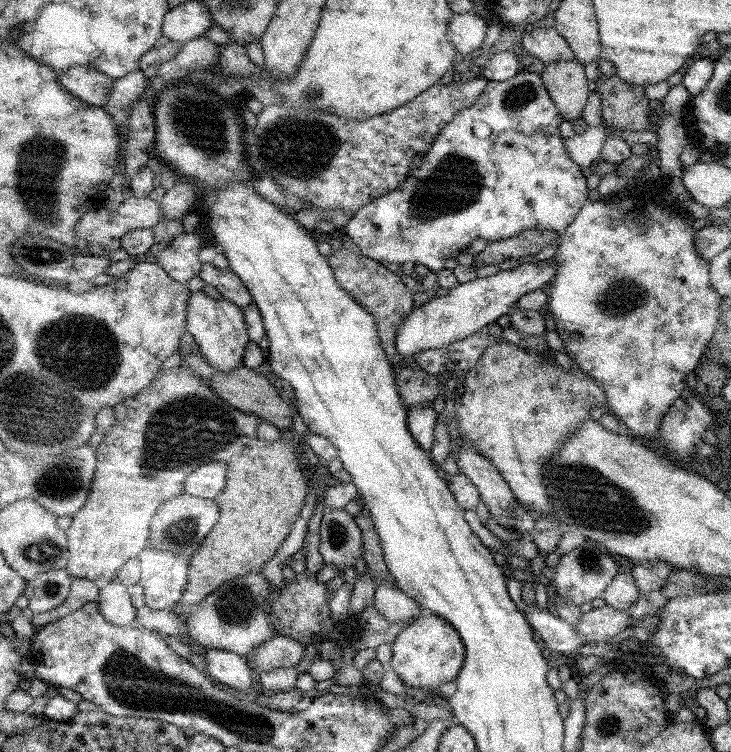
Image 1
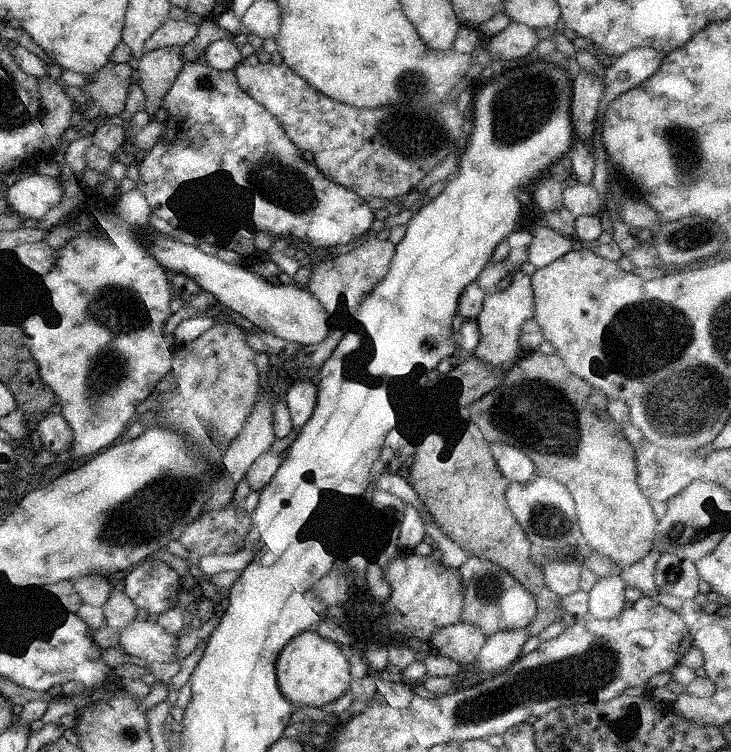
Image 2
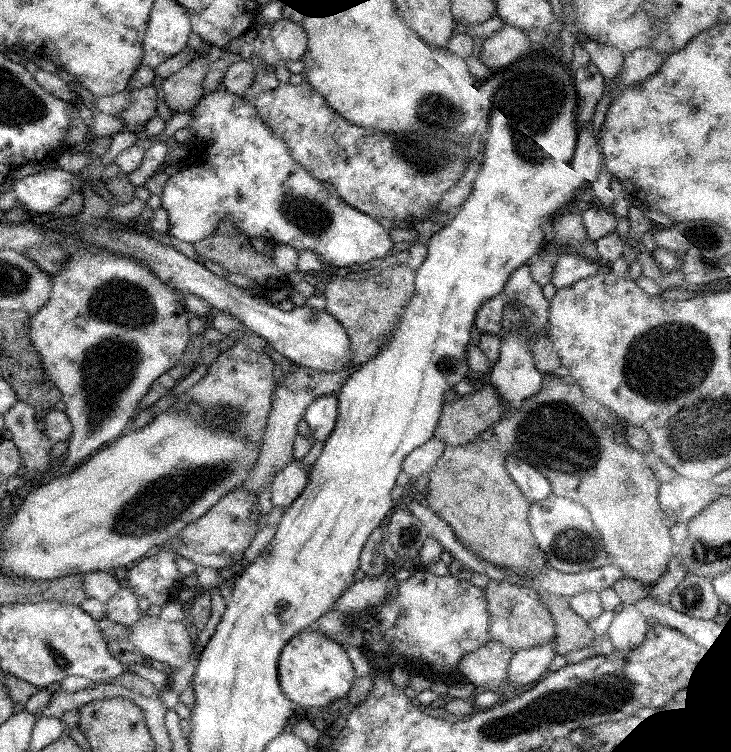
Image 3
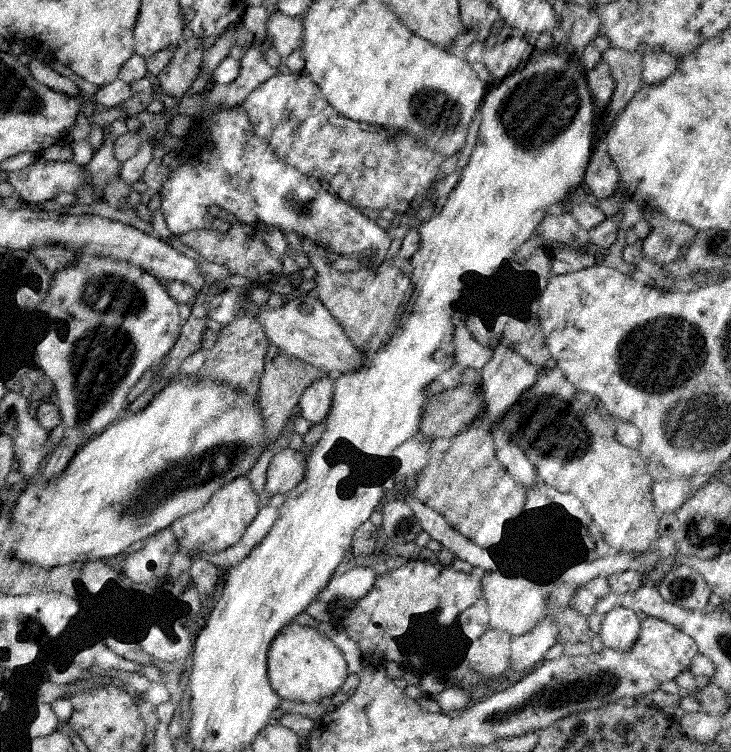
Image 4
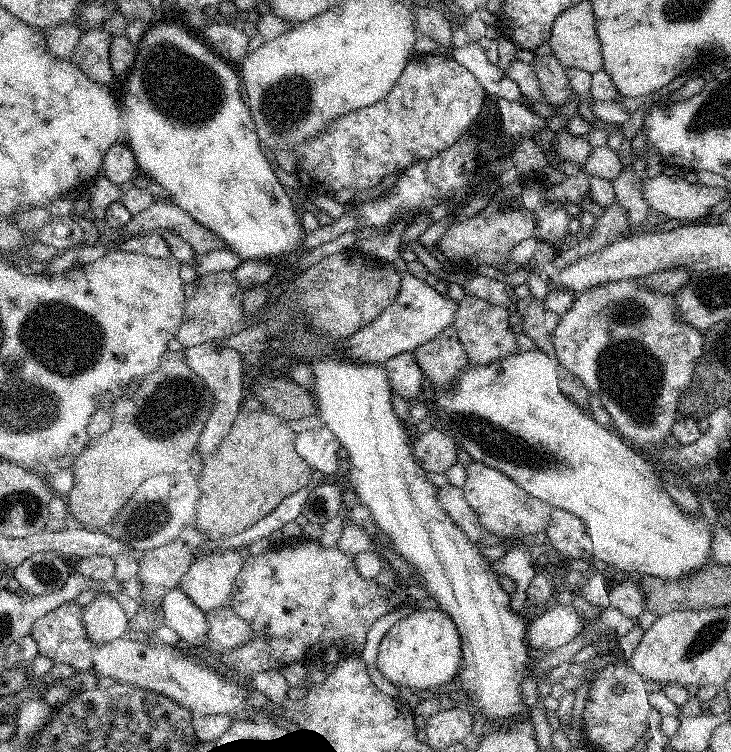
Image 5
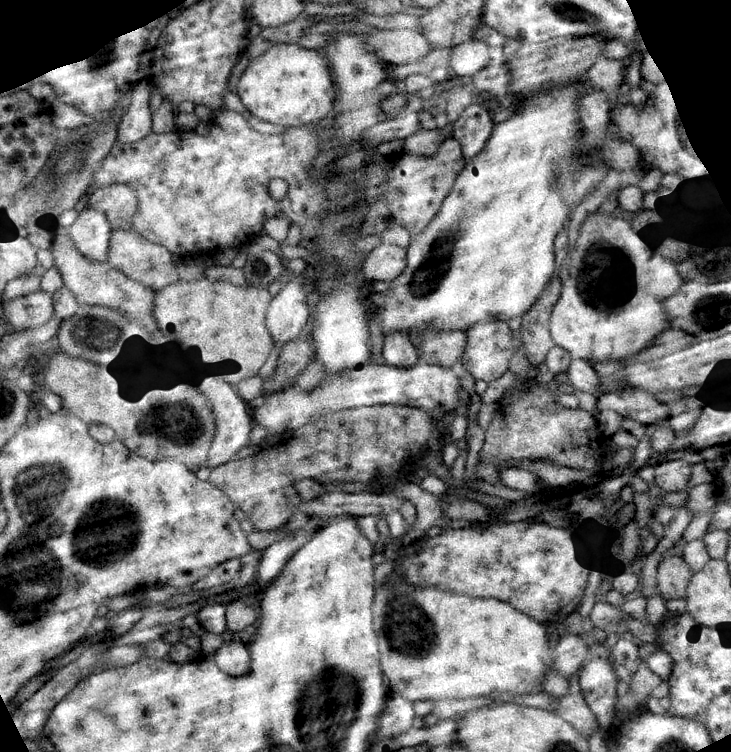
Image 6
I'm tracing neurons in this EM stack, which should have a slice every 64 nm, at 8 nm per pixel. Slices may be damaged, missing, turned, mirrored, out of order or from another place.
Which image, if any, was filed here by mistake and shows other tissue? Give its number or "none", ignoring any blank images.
none

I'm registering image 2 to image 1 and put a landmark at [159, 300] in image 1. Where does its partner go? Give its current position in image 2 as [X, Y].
[563, 286]

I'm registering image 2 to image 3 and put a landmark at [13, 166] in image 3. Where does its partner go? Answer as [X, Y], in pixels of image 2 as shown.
[11, 171]

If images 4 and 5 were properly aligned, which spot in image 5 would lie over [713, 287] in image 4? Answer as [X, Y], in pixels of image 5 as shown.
[13, 270]

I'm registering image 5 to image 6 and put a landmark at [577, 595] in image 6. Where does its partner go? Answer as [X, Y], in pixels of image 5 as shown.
[450, 68]

